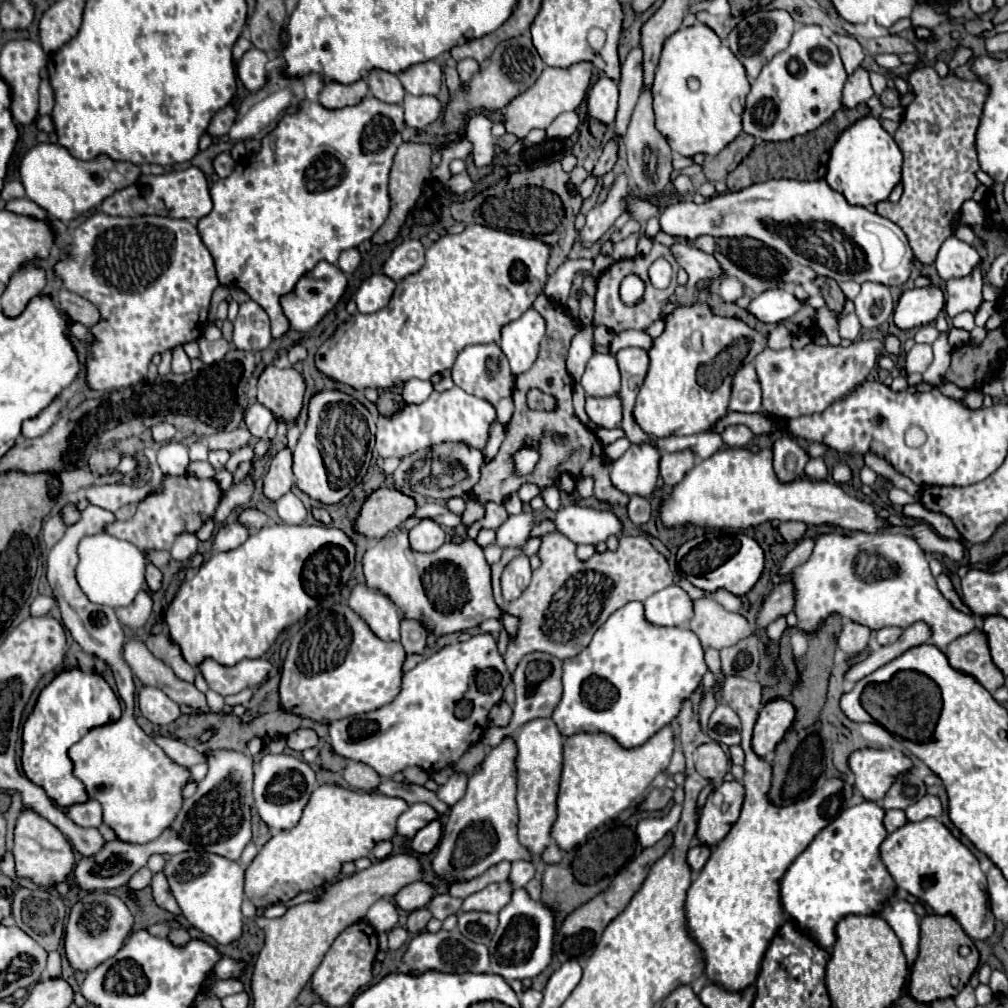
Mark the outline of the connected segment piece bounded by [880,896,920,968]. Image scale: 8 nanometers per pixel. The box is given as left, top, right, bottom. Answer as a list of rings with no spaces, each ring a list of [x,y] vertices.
[[[890,896],[890,900],[884,904],[880,916],[890,924],[890,928],[900,938],[908,968],[912,968],[918,958],[920,941],[920,918],[914,914],[912,904],[908,904],[906,900],[902,900],[898,896]]]

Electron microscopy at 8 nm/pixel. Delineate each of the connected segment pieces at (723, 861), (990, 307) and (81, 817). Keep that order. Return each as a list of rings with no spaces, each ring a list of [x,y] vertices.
[[[732,676],[732,678],[726,678],[726,682],[724,682],[722,700],[742,720],[742,744],[740,746],[746,752],[746,762],[744,762],[746,774],[742,780],[742,784],[746,788],[746,798],[744,798],[744,806],[742,806],[742,814],[740,814],[738,822],[730,828],[726,838],[712,848],[708,862],[704,864],[704,868],[700,870],[696,880],[692,882],[692,886],[688,890],[688,898],[686,898],[688,930],[704,952],[708,980],[722,984],[726,990],[734,990],[734,992],[744,990],[746,986],[756,982],[764,952],[766,952],[770,940],[774,938],[774,934],[778,932],[778,928],[782,928],[784,920],[788,918],[782,908],[782,902],[780,902],[780,880],[782,880],[784,872],[794,862],[794,858],[806,850],[806,846],[814,840],[814,836],[840,814],[842,802],[846,804],[854,794],[852,784],[844,782],[842,778],[828,778],[822,784],[822,788],[818,788],[812,796],[808,796],[806,800],[800,800],[796,804],[780,808],[768,800],[770,782],[772,782],[772,764],[768,764],[762,756],[758,756],[752,750],[752,726],[754,726],[756,716],[762,708],[760,692],[762,692],[762,686],[752,680]]]
[[[984,300],[984,302],[980,304],[978,312],[976,312],[976,324],[978,324],[978,326],[984,326],[984,322],[986,322],[984,316],[990,316],[994,310],[996,310],[996,302],[986,302],[986,300]]]
[[[88,800],[84,804],[72,804],[68,808],[68,816],[78,824],[78,826],[100,826],[100,802],[98,800]]]

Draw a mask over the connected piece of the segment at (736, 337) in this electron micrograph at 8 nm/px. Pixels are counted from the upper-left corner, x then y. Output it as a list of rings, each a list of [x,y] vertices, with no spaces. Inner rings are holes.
[[[698,288],[692,302],[676,306],[674,312],[666,316],[664,332],[652,340],[652,348],[648,350],[650,366],[634,408],[634,418],[638,416],[638,426],[648,436],[660,438],[672,434],[688,436],[708,432],[714,422],[728,412],[734,372],[742,364],[752,362],[766,348],[764,334],[756,332],[742,320],[716,316],[702,298],[702,292],[706,290]],[[738,342],[746,344],[746,350],[742,350],[742,354],[736,352]],[[730,346],[732,352],[726,352]],[[720,354],[730,354],[724,356],[724,382],[706,382],[706,376],[710,374],[700,372],[700,368],[714,364]]]

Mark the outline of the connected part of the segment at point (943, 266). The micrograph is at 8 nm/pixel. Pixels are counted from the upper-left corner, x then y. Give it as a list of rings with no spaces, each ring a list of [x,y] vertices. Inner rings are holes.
[[[950,236],[942,244],[934,260],[934,266],[944,280],[966,276],[972,268],[976,268],[976,264],[980,264],[980,254],[972,248],[972,244],[966,244],[956,236]]]

